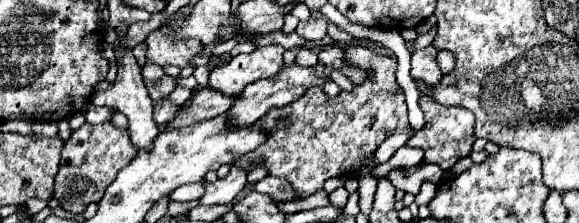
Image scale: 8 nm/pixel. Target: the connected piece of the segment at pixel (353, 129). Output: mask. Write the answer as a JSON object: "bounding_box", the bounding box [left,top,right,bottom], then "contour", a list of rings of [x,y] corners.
{"bounding_box":[233,45,411,199],"contour":[[[347,45],[345,63],[369,73],[367,81],[351,91],[329,97],[319,87],[309,87],[297,101],[285,107],[273,107],[255,127],[267,133],[267,141],[247,157],[239,157],[233,165],[249,169],[255,159],[263,159],[269,175],[283,177],[291,183],[297,199],[309,197],[331,177],[359,177],[361,165],[375,149],[393,133],[411,133],[407,121],[405,95],[395,81],[397,61],[371,51],[365,45]]]}

